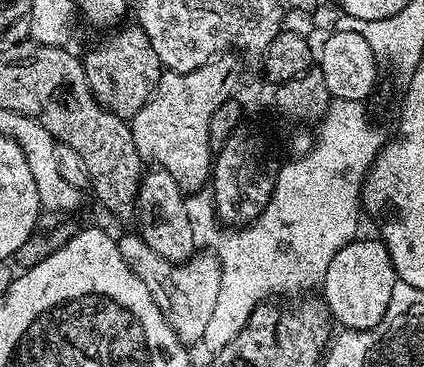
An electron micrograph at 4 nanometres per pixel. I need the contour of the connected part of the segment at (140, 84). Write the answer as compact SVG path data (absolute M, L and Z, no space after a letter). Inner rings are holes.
M139 26L132 27L107 37L83 56L93 97L101 103L101 107L122 118L132 118L139 114L139 110L143 110L163 71L145 32Z

